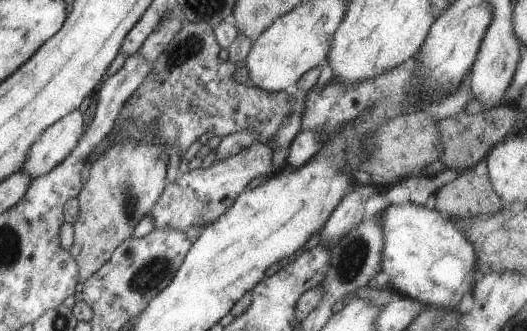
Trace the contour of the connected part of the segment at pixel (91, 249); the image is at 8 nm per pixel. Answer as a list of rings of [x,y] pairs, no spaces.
[[[122,140],[110,146],[106,152],[92,161],[87,182],[78,192],[79,215],[74,226],[74,242],[68,250],[78,264],[78,282],[84,283],[110,260],[114,250],[130,239],[134,226],[146,217],[167,186],[167,165],[169,156],[160,144],[144,144],[134,140]]]

